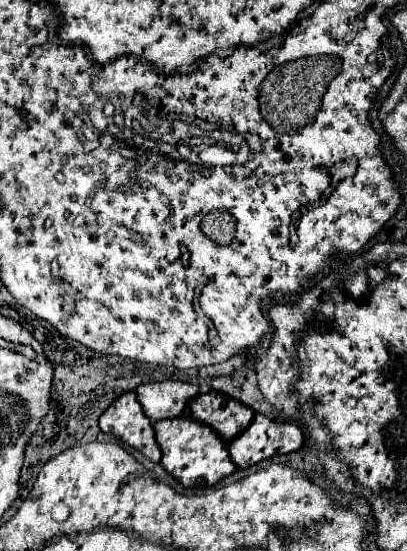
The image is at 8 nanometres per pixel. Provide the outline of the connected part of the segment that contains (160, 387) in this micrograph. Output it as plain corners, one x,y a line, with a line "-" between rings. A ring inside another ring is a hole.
182,381
146,383
136,389
136,395
146,417
156,423
160,419
178,417
184,411
186,403
198,395
198,385

